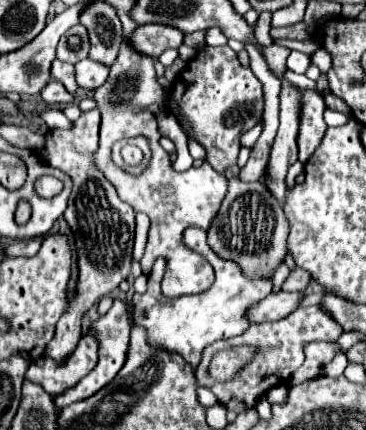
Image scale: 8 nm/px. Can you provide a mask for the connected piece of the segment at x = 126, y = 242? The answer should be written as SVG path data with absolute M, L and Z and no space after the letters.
M91 109L85 111L77 121L75 127L65 131L65 129L53 129L47 133L47 143L45 149L49 153L49 165L57 167L61 171L65 171L71 179L73 179L73 193L69 197L69 207L65 211L65 221L69 223L73 237L75 237L75 247L77 247L77 265L79 265L79 279L77 279L77 291L73 295L73 299L67 301L67 309L63 313L63 317L57 323L55 329L55 337L51 339L51 343L47 345L45 353L53 359L65 359L73 349L75 343L79 343L81 339L81 317L93 307L95 301L99 301L101 297L105 297L107 293L111 293L113 289L119 287L121 281L125 281L131 275L131 263L133 263L133 237L135 237L135 211L131 209L131 205L123 203L119 199L119 195L115 193L115 187L103 177L103 173L99 173L93 167L91 155L99 145L99 121L101 121L101 113L99 109Z

